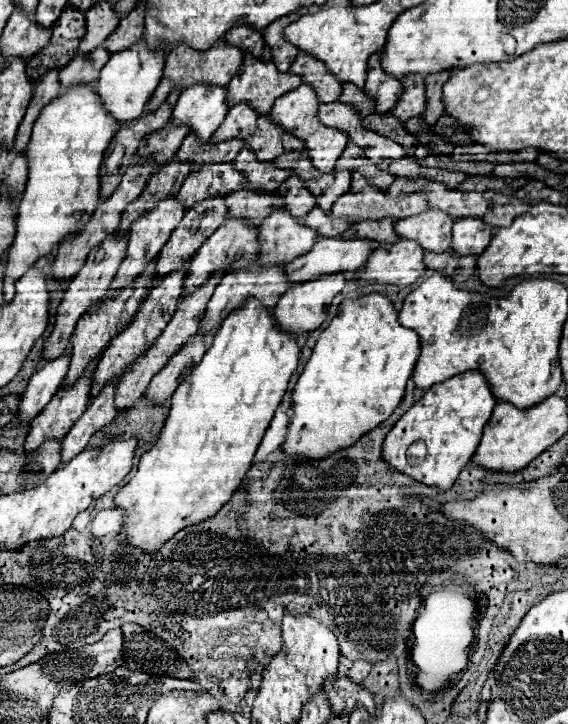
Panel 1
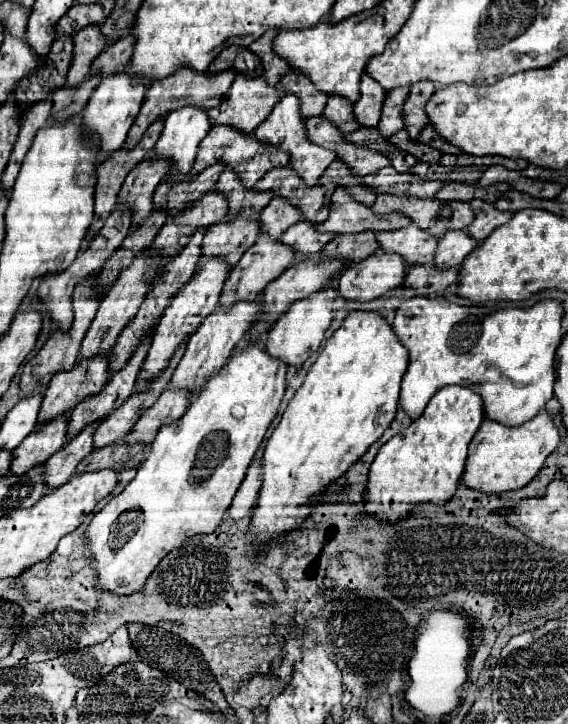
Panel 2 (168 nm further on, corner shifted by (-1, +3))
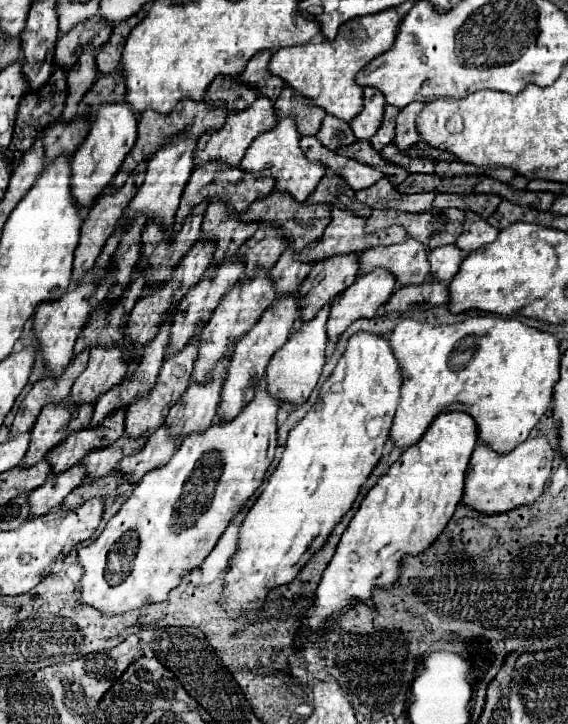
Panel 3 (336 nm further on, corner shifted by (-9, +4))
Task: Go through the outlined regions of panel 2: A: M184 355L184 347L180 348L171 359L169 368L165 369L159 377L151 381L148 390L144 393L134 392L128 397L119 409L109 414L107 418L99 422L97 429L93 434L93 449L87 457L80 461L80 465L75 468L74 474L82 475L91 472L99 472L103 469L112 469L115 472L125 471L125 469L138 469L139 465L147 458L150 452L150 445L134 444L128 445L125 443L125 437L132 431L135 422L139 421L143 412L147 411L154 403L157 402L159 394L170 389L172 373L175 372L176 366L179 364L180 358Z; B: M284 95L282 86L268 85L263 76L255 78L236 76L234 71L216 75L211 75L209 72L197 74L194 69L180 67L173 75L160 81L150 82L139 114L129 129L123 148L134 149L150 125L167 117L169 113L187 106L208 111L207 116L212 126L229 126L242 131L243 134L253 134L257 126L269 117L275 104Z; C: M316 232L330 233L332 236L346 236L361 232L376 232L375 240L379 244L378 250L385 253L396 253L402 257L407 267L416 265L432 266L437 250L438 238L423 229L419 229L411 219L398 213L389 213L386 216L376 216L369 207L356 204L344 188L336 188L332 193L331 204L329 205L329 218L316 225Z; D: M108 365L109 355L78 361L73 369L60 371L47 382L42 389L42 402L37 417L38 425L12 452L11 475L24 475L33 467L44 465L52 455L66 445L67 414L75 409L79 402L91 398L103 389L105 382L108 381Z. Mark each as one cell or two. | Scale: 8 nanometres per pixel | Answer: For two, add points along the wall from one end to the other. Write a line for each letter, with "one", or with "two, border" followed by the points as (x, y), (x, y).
A: two, border (124, 443), (110, 444), (94, 450)
B: two, border (236, 76), (231, 81), (230, 87), (219, 103), (207, 110)
C: two, border (412, 222), (405, 227), (393, 231), (376, 232)
D: two, border (66, 416), (59, 415), (46, 423), (38, 424)

